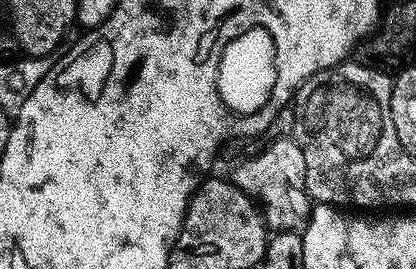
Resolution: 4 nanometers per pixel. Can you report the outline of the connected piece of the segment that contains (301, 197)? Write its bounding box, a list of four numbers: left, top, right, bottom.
[233,139,312,233]

